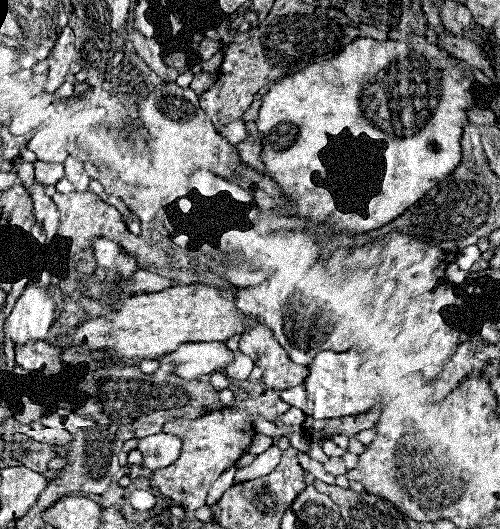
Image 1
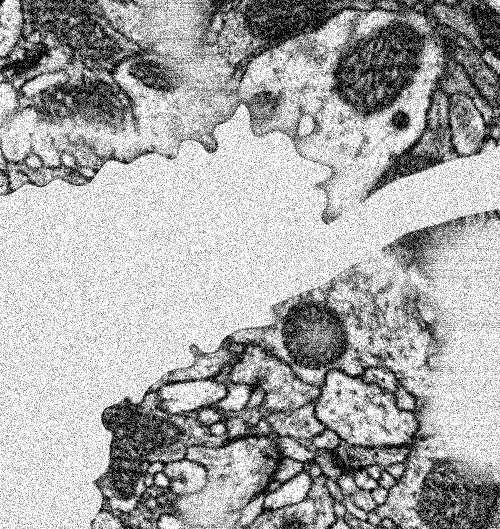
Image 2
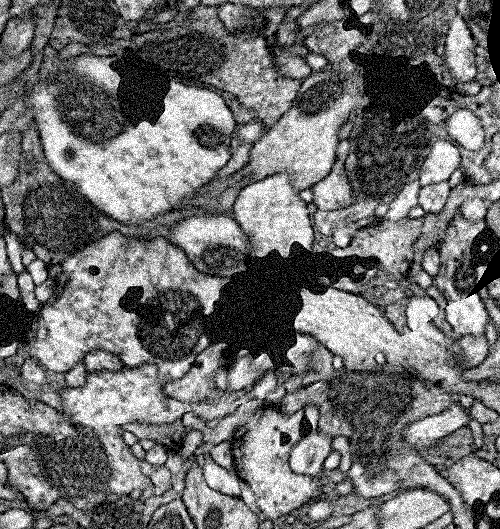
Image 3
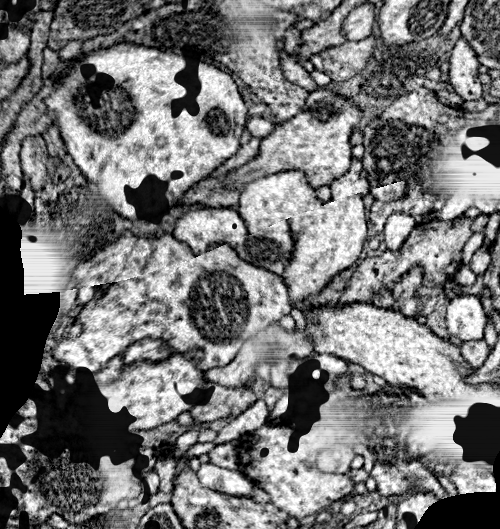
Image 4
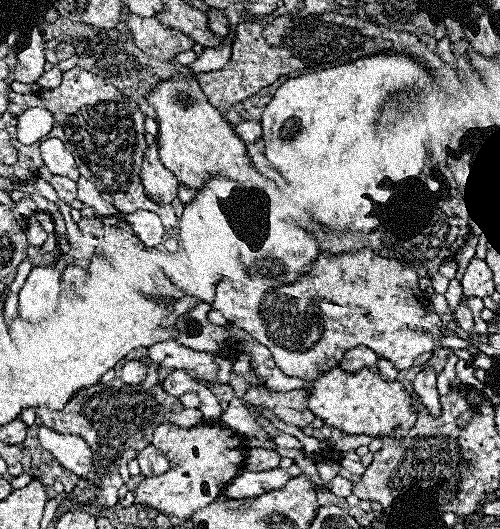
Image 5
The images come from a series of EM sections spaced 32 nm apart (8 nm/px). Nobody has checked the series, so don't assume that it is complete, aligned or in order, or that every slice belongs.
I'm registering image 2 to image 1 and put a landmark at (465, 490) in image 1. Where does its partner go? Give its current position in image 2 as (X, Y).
(491, 519)

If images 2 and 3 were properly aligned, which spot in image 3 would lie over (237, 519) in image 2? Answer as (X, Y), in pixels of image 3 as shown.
(260, 504)

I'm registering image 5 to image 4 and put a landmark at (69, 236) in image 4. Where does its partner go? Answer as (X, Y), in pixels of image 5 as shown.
(426, 245)

